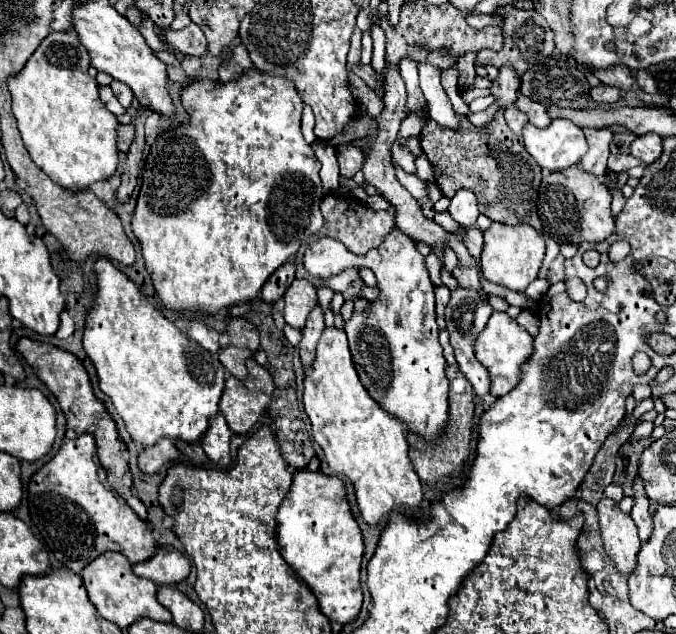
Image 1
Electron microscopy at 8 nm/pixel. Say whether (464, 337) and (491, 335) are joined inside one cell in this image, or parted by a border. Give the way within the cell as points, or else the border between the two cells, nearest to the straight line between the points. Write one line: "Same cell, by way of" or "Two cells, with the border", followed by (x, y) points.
Two cells, with the border (490, 375), (487, 368), (483, 367), (482, 363), (479, 363), (478, 357), (475, 355), (474, 342), (480, 335), (480, 332), (486, 327), (493, 311)

